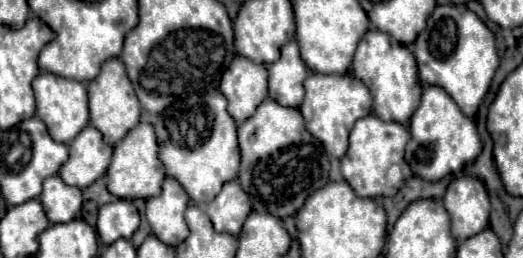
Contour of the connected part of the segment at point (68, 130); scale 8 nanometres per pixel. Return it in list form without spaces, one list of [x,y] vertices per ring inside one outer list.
[[[40,73],[32,81],[32,89],[36,95],[36,115],[44,121],[44,125],[48,125],[48,133],[52,133],[54,141],[70,143],[76,133],[88,125],[88,95],[84,83],[54,73]]]

